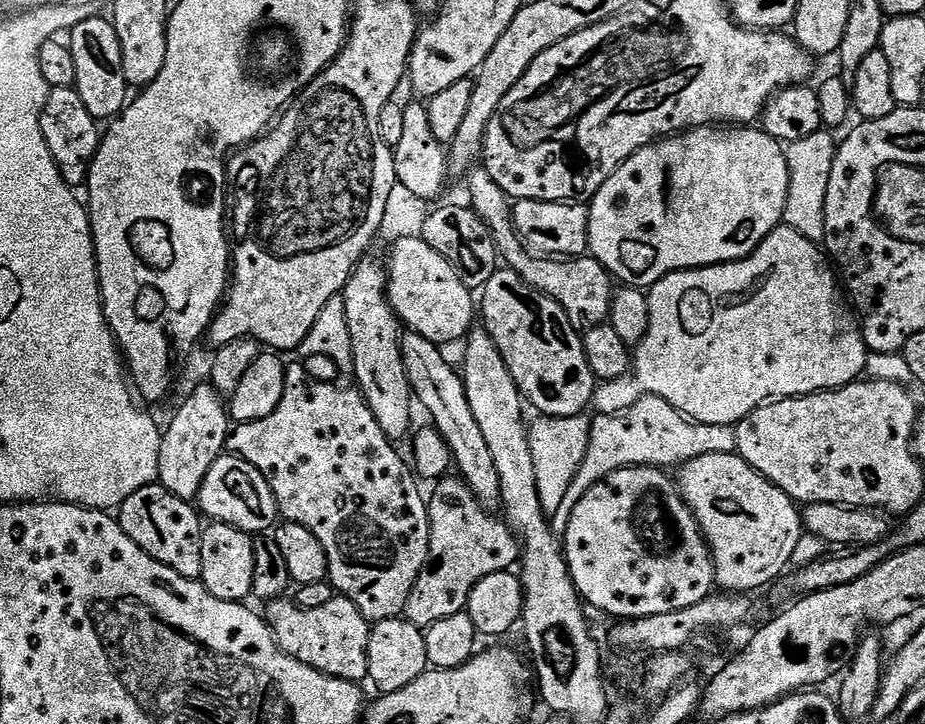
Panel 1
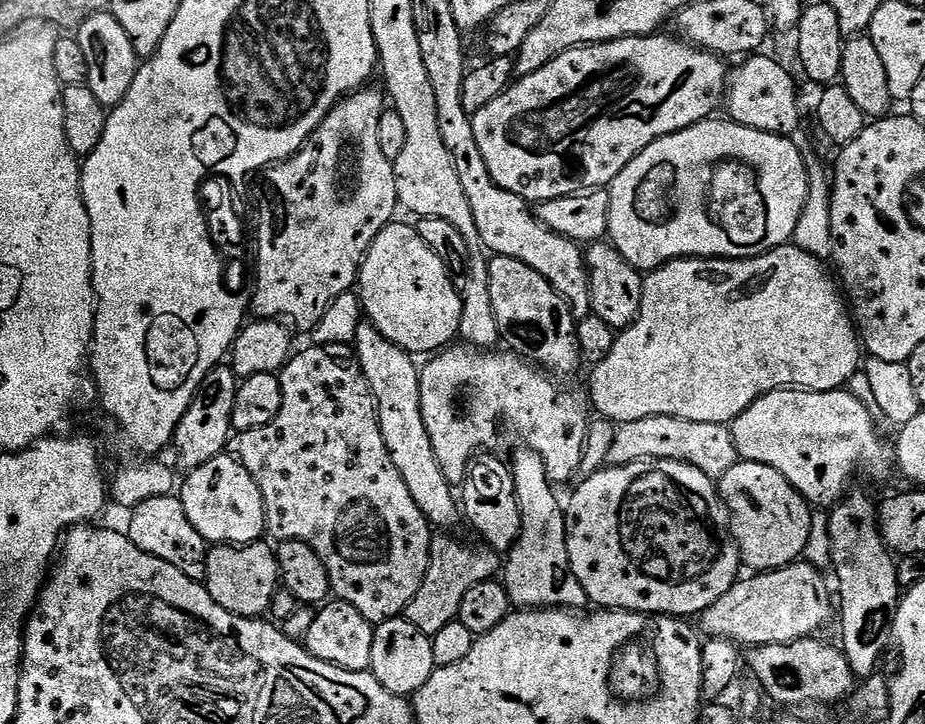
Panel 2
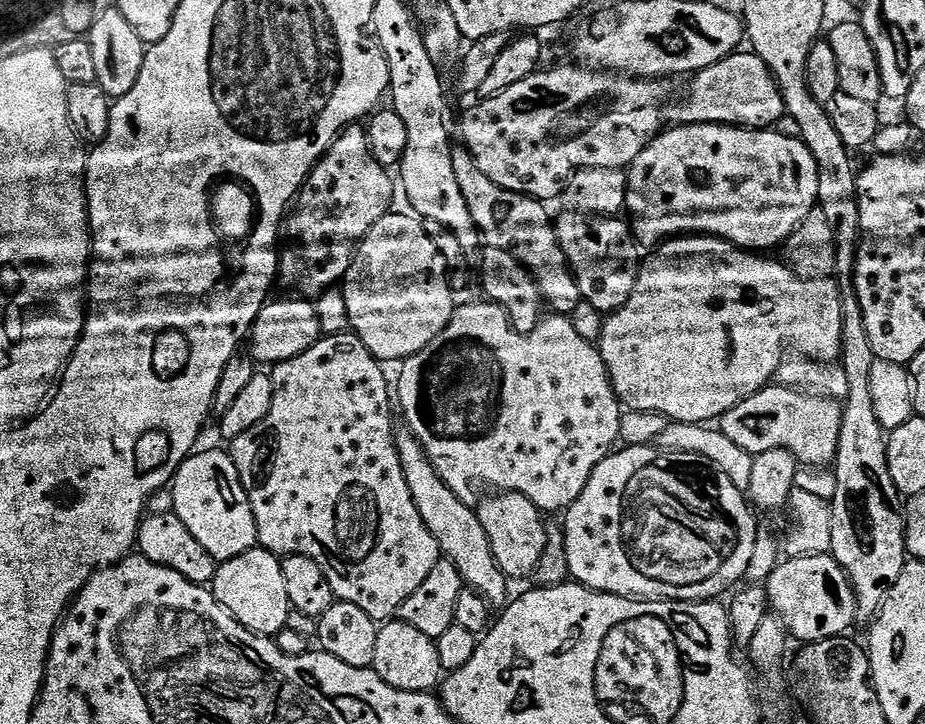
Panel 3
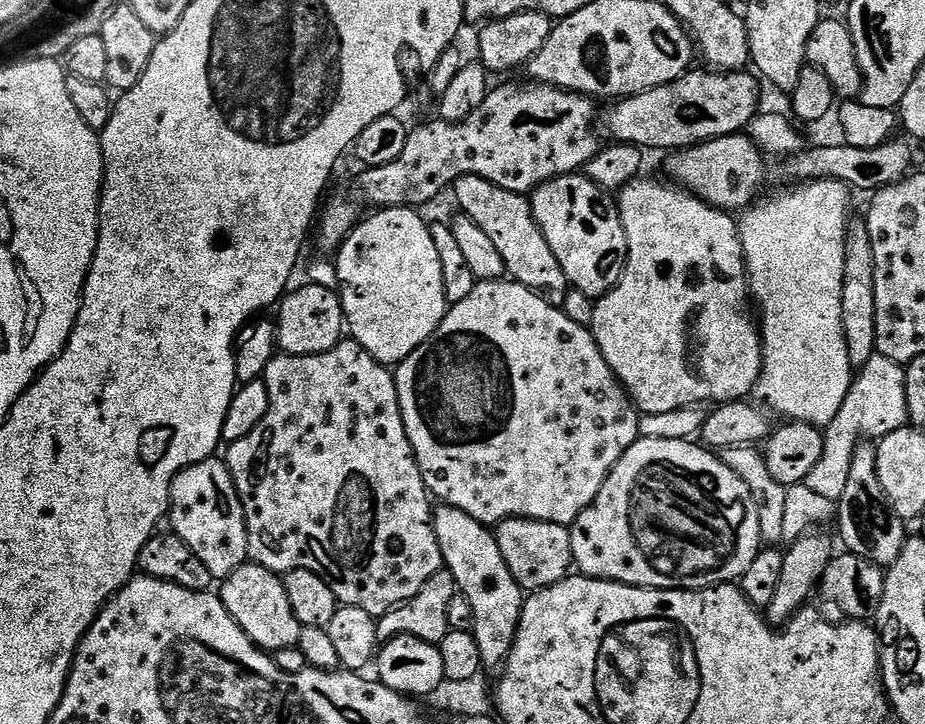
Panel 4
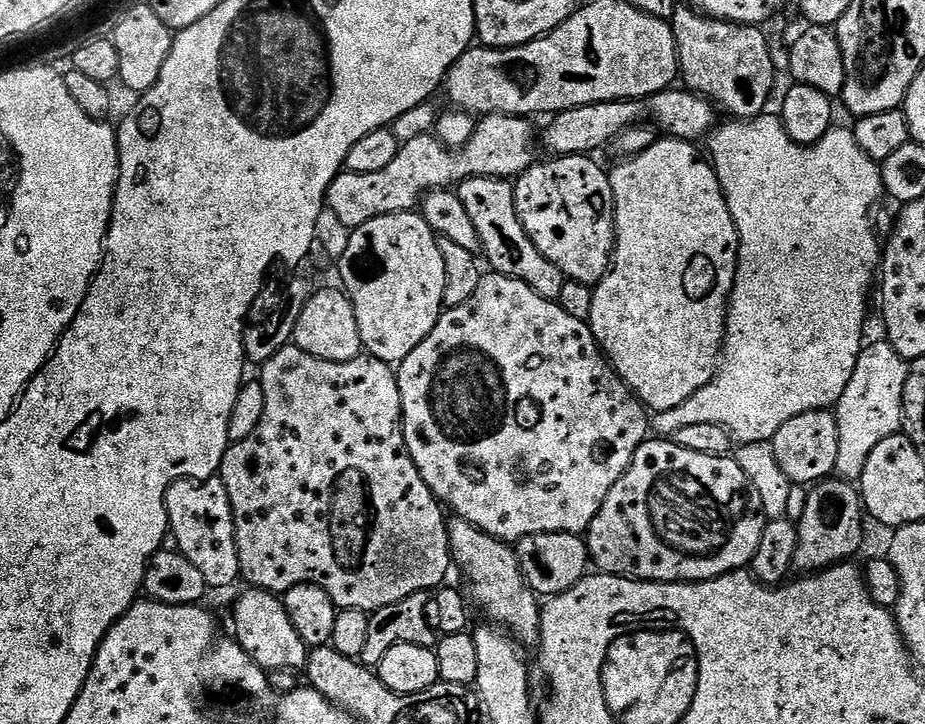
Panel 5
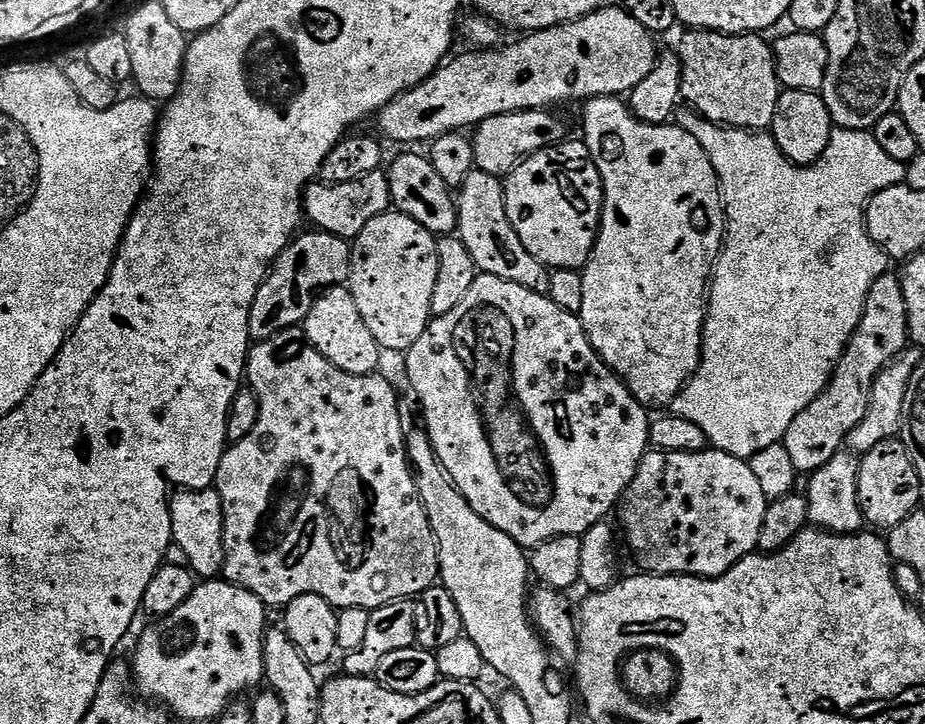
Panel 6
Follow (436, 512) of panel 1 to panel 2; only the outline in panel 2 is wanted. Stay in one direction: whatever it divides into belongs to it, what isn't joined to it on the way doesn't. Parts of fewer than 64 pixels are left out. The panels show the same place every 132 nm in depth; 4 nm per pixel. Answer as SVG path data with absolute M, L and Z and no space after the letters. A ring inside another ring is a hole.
M440 534L433 539L432 557L426 570L426 578L414 594L414 598L404 609L403 619L409 620L422 634L434 637L442 626L457 619L462 606L462 598L470 591L470 586L478 586L478 582L493 579L501 571L502 560L497 553L487 546L475 548L472 544L463 544L460 540L451 540L448 534Z

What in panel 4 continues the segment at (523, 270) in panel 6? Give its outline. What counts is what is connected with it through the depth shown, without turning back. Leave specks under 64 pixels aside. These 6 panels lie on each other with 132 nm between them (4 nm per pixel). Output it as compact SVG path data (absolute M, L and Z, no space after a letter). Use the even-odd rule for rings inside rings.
M459 176L454 191L456 200L460 203L459 211L478 222L482 234L486 234L486 238L494 242L498 254L502 254L505 273L517 284L538 293L546 302L563 305L566 294L570 291L566 270L558 266L558 258L554 258L554 250L550 250L550 242L546 242L534 218L529 197L502 190L477 176Z

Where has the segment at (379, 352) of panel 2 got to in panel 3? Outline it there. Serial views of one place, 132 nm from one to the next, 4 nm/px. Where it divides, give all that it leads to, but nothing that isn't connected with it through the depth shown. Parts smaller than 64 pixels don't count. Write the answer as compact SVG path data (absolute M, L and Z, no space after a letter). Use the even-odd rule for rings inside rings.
M407 430L396 433L396 449L402 462L402 470L406 474L406 486L410 486L410 498L414 498L414 506L418 506L418 514L422 514L422 522L426 522L426 530L434 534L443 559L451 562L464 579L465 585L474 589L493 610L500 610L509 603L508 575L502 566L496 564L494 550L490 550L490 538L486 538L486 530L482 530L482 522L478 522L473 505L462 502L446 482L434 470L426 450L418 442L418 438Z

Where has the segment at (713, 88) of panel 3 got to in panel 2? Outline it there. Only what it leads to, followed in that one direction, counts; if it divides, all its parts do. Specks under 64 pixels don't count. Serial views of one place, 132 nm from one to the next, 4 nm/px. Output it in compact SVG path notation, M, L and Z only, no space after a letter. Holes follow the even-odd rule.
M749 55L737 63L741 64L736 69L733 67L729 71L722 104L725 109L728 107L727 119L733 120L736 124L754 130L772 132L776 136L791 137L793 135L792 131L800 124L800 100L796 97L796 80L778 61L771 60L770 57L764 55Z

